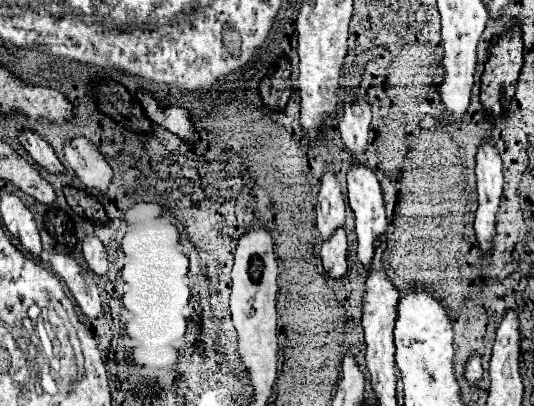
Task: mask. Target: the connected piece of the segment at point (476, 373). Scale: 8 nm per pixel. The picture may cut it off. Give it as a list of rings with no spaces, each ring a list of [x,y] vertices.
[[[474,356],[466,362],[466,378],[470,384],[476,384],[482,378],[482,364],[480,364],[480,356]]]

